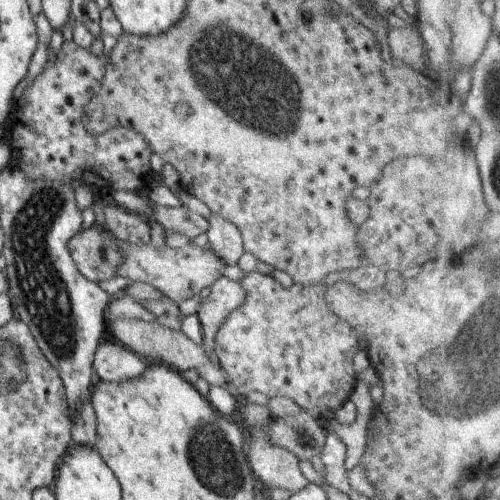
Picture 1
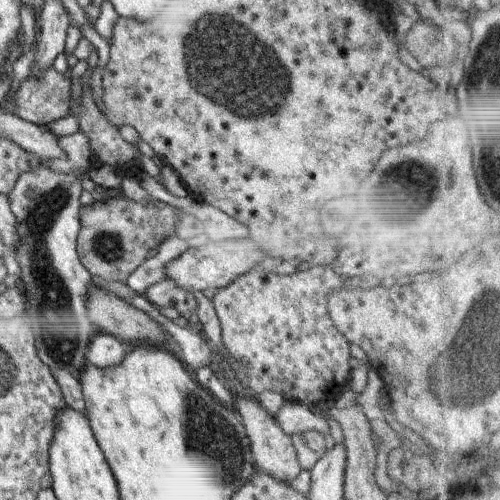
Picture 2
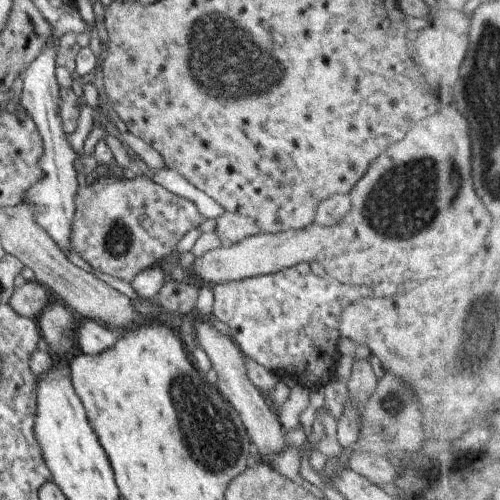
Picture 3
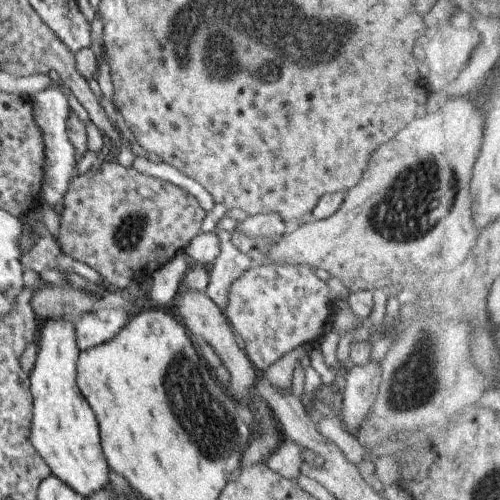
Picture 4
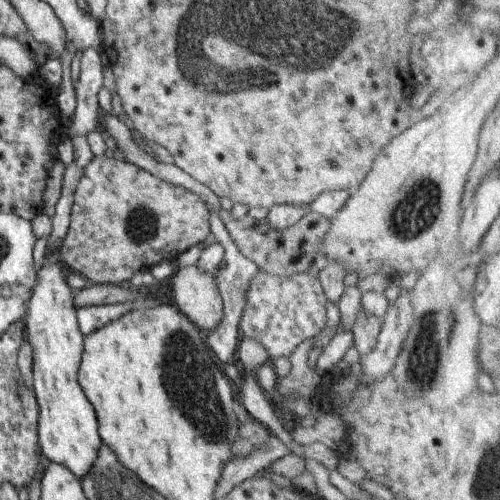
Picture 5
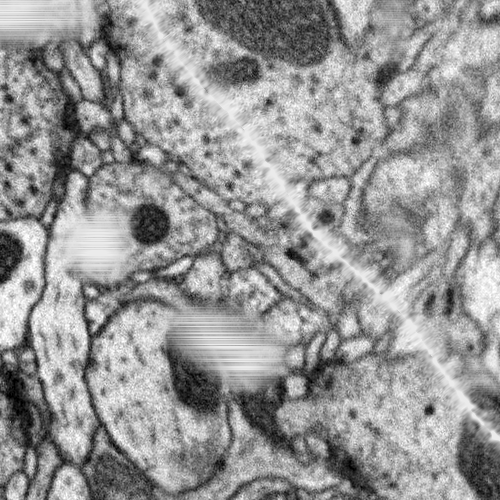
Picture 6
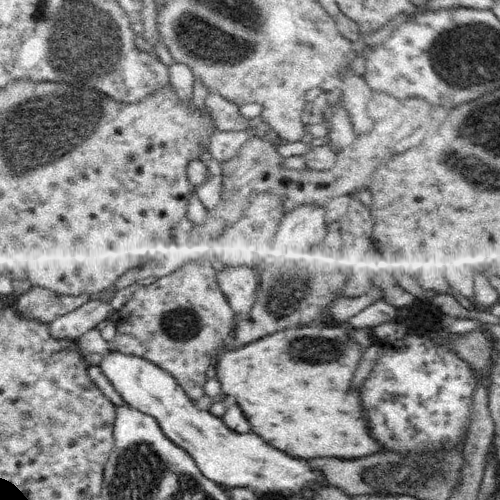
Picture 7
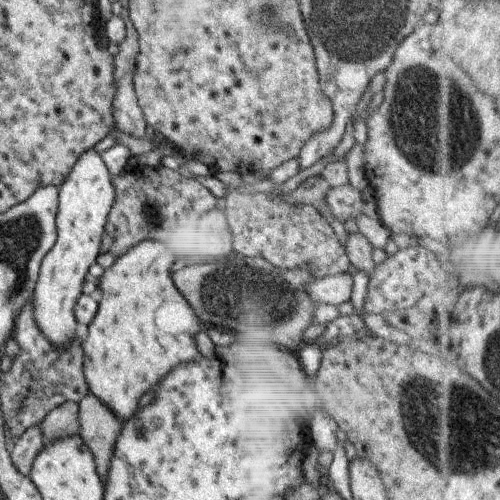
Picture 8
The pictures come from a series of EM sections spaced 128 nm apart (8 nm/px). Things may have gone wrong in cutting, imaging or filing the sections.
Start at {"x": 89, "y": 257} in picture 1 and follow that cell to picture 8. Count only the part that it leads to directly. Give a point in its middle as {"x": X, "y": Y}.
{"x": 152, "y": 204}

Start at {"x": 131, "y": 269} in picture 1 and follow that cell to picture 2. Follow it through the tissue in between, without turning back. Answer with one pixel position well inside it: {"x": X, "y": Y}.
{"x": 212, "y": 267}

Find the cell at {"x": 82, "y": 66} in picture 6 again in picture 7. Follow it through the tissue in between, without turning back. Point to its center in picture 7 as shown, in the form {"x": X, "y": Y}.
{"x": 39, "y": 305}

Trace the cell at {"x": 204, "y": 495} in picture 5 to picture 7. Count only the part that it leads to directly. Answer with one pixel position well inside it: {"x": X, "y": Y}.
{"x": 293, "y": 387}

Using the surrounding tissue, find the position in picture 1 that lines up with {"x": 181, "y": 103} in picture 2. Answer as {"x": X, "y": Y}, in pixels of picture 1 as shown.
{"x": 181, "y": 103}

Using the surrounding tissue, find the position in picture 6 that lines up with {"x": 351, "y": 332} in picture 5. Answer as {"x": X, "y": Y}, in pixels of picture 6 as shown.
{"x": 356, "y": 338}

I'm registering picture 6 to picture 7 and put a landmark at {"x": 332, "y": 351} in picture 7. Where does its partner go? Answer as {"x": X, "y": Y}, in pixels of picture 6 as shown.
{"x": 199, "y": 370}

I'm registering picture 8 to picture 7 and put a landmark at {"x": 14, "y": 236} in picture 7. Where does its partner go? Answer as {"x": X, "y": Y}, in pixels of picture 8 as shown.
{"x": 159, "y": 39}

